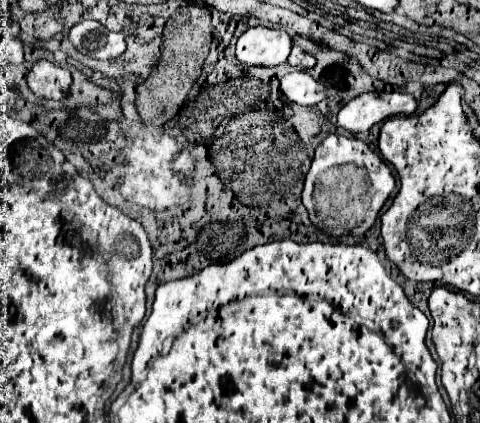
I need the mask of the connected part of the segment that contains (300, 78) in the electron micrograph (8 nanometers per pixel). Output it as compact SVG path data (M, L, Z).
M293 70L281 78L281 92L295 104L317 106L327 98L325 84L313 80L305 70Z

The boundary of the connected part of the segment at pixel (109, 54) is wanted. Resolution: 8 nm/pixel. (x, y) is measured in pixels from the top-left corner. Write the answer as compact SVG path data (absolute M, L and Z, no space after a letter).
M83 20L69 32L69 40L81 54L97 60L115 60L127 48L121 32L111 32L95 20Z

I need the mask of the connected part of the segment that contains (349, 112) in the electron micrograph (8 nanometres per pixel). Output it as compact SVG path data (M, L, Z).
M367 92L347 102L337 114L337 124L351 134L369 132L373 124L389 120L399 114L413 114L417 100L407 92Z

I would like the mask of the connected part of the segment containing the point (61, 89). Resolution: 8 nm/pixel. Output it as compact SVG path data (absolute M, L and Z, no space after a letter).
M39 60L29 70L27 82L29 82L29 88L37 96L61 100L61 98L65 98L65 94L69 94L71 72L67 68L61 68L53 62L49 62L49 60Z

